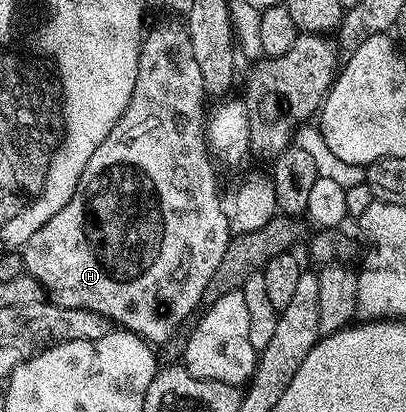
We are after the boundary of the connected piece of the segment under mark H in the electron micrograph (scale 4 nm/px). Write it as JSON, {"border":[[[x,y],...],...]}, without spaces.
{"border":[[[163,18],[155,27],[148,29],[143,36],[143,42],[139,45],[139,59],[137,60],[137,80],[133,84],[133,96],[129,100],[129,104],[125,108],[125,112],[121,116],[121,120],[117,120],[117,124],[113,124],[113,128],[109,132],[109,136],[105,136],[105,140],[101,140],[97,152],[93,152],[93,156],[89,156],[89,164],[85,164],[85,172],[81,172],[81,180],[77,180],[77,188],[73,192],[73,196],[69,200],[69,204],[65,204],[65,208],[61,208],[61,212],[57,212],[57,216],[53,216],[49,220],[45,220],[45,224],[41,224],[41,228],[37,228],[37,232],[33,232],[33,236],[29,236],[29,240],[21,247],[21,253],[24,260],[24,271],[31,274],[43,286],[44,295],[55,305],[61,308],[75,308],[77,310],[88,310],[89,312],[97,312],[101,317],[107,319],[108,322],[116,327],[124,330],[132,330],[139,338],[145,339],[152,344],[166,344],[176,337],[175,333],[179,330],[179,325],[190,316],[196,313],[195,308],[199,301],[204,301],[207,293],[207,285],[209,280],[213,280],[213,272],[217,272],[217,264],[221,264],[221,256],[225,256],[225,248],[231,243],[233,231],[231,228],[231,219],[228,211],[225,209],[225,202],[219,199],[219,192],[215,184],[215,172],[211,168],[213,163],[212,155],[207,149],[207,131],[205,129],[205,106],[203,110],[203,97],[205,91],[203,89],[203,81],[201,80],[201,68],[197,65],[197,59],[193,57],[193,43],[189,41],[189,32],[187,31],[186,21],[175,18]]]}

